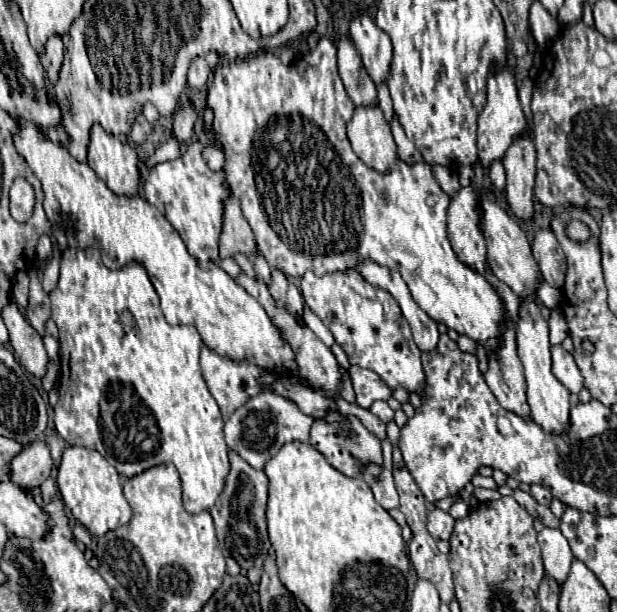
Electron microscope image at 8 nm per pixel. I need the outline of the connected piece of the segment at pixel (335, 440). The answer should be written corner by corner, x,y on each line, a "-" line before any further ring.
347,417
341,423
325,423
325,421
315,421
311,425
311,439
309,443
327,459
329,465
333,465
335,469
339,469
341,473
345,473
347,477
359,477
361,469
357,467
357,463
383,463
381,457
381,441
369,433
363,423
357,417

